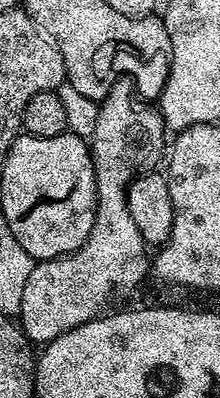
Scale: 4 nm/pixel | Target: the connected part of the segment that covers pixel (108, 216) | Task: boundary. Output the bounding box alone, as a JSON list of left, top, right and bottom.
[18,90,166,345]

